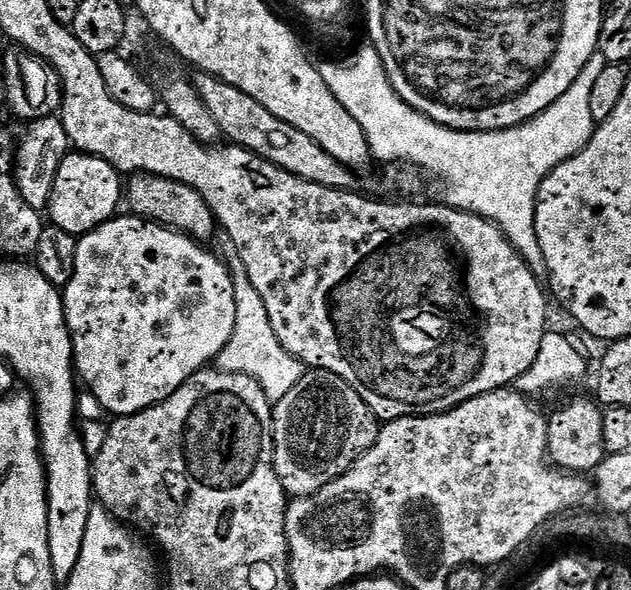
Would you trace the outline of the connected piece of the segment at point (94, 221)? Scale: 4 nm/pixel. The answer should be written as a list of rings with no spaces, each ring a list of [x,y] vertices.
[[[68,151],[67,157],[61,162],[61,170],[57,170],[57,182],[53,182],[50,223],[76,238],[101,227],[120,211],[119,200],[121,204],[125,196],[125,184],[119,180],[122,180],[121,174],[109,162],[88,156],[86,152]]]

